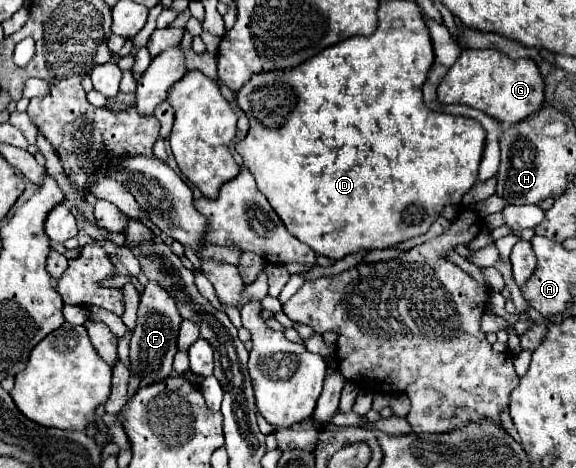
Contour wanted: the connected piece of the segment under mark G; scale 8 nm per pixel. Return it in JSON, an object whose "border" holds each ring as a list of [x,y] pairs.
{"border":[[[462,50],[456,64],[438,86],[438,100],[442,104],[466,104],[488,116],[516,124],[530,114],[536,114],[544,104],[544,80],[534,60],[510,60],[496,50]]]}

